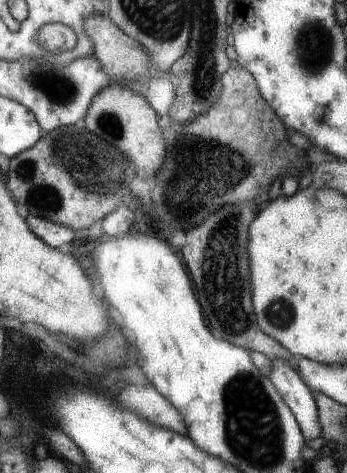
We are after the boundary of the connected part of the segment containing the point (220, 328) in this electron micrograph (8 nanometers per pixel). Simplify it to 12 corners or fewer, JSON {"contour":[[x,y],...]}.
{"contour":[[249,200],[213,210],[181,250],[217,338],[297,368],[251,300]]}

